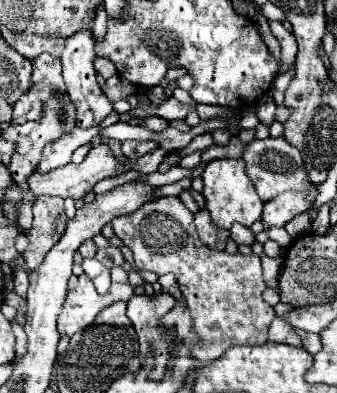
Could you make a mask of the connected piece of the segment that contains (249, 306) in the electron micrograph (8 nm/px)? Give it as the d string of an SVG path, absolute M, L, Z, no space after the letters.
M179 197L155 199L153 203L139 207L139 211L111 219L111 227L115 235L123 241L123 245L127 245L133 251L133 261L137 269L153 271L155 275L165 275L165 273L175 275L177 285L193 317L193 331L201 339L195 351L191 351L191 355L195 355L197 361L215 361L233 345L267 343L267 331L271 321L275 319L275 311L261 297L261 293L265 291L265 283L261 275L261 261L257 255L241 255L241 253L229 255L227 251L215 251L205 247L197 237L191 211L181 203Z

